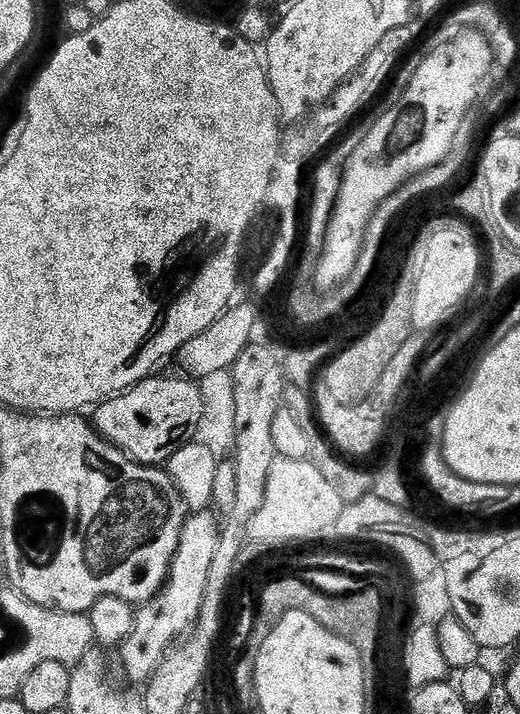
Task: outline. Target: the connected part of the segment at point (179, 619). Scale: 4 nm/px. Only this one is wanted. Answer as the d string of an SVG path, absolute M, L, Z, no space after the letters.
M212 510L194 512L185 519L164 587L153 600L147 600L136 608L134 626L118 645L125 674L140 686L147 685L169 649L185 634L191 633L200 618L210 566L221 534L222 524L216 519L217 513Z

